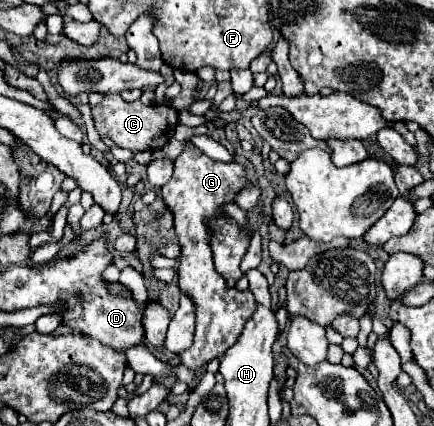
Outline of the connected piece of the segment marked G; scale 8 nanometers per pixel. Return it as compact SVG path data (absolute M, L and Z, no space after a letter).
M188 144L186 150L174 160L172 178L162 186L162 200L174 216L174 230L182 246L178 286L186 294L192 294L192 302L196 304L194 342L188 350L184 350L184 354L180 354L180 360L194 372L204 368L212 358L222 358L224 350L238 340L244 322L256 310L256 300L252 292L240 292L238 288L230 288L228 284L224 284L224 278L220 278L220 274L216 272L210 250L212 228L208 224L210 218L224 218L224 204L234 202L242 188L250 184L252 182L242 164L216 162L208 158L202 150L198 150L194 144Z

